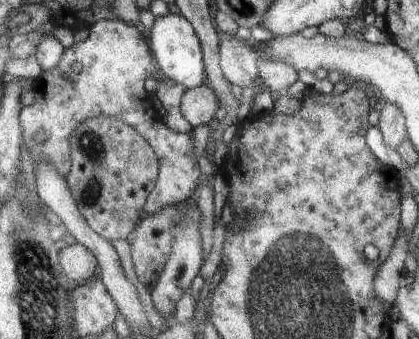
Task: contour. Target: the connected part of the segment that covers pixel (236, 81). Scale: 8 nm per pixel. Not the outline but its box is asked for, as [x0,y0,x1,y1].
[221,36,258,90]

